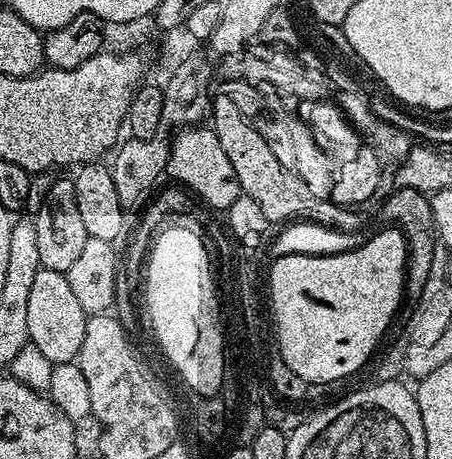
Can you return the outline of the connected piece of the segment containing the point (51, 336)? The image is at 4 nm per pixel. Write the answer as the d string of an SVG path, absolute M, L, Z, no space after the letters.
M41 268L32 283L28 298L28 331L30 344L40 347L40 352L55 365L73 361L84 343L84 327L88 314L80 307L72 287L68 287L65 273Z

